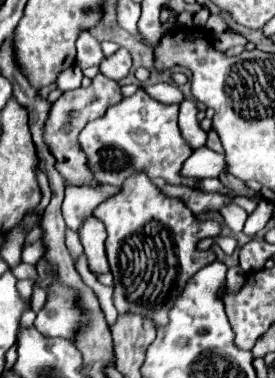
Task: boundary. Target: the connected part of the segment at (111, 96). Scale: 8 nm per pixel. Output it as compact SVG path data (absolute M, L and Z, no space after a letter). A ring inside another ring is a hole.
M96 74L92 78L92 84L88 88L76 88L70 92L64 92L50 108L48 120L44 124L44 142L50 146L52 156L56 158L56 170L64 176L66 184L74 186L98 186L94 176L84 168L84 154L80 154L80 146L76 136L80 130L94 118L100 118L112 104L118 104L122 100L118 82L112 82L104 74Z

